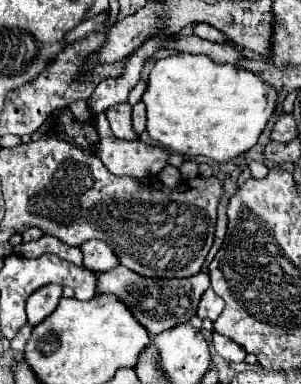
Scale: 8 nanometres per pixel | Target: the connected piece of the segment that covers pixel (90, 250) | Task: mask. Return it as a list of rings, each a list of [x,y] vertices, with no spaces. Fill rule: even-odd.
[[[87,240],[81,246],[81,250],[83,250],[83,256],[85,256],[85,266],[89,270],[105,272],[105,270],[119,266],[119,258],[113,254],[113,250],[99,240]]]

